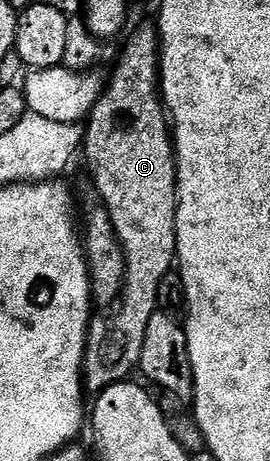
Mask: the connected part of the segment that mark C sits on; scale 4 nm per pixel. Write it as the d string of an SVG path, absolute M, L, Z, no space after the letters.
M155 23L144 24L141 28L136 28L132 32L132 37L124 44L124 49L120 52L120 61L116 64L116 69L112 72L112 77L107 77L104 93L98 98L91 116L86 121L84 130L84 143L82 145L82 156L88 159L88 168L92 171L92 180L96 183L96 188L100 191L99 199L108 207L108 213L112 219L112 225L116 231L116 237L120 240L124 248L124 257L128 263L128 278L124 284L124 291L118 303L111 309L109 316L97 315L88 325L88 345L84 351L84 387L89 393L99 394L110 386L127 381L128 376L140 367L142 358L142 342L146 338L146 326L150 318L157 312L158 286L162 278L166 278L173 271L177 263L176 258L176 146L172 143L172 130L170 127L170 117L165 109L163 99L160 94L160 37Z

